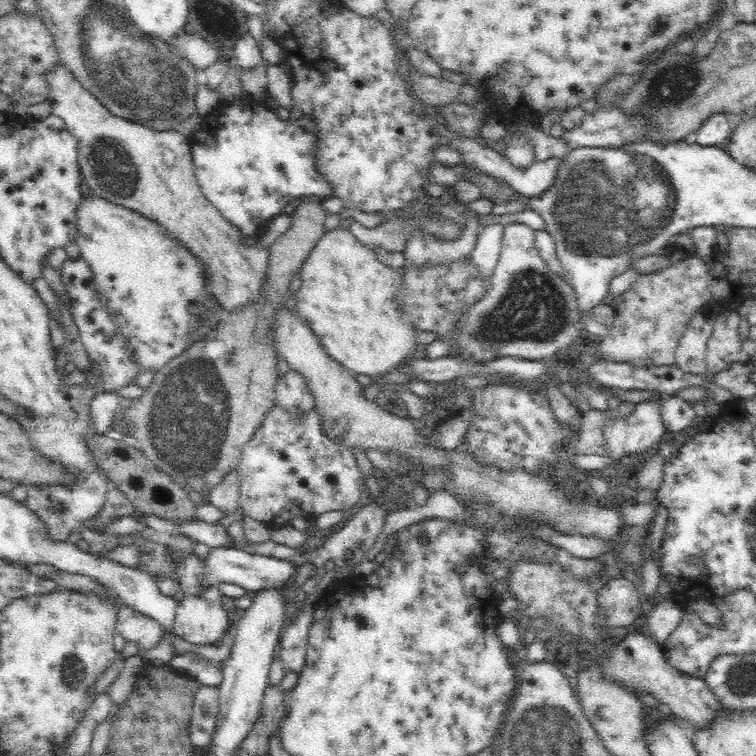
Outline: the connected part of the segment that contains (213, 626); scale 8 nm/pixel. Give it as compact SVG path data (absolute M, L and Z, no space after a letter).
M216 585L199 597L184 596L175 606L171 633L192 644L218 641L231 631L226 610L222 607L222 595Z

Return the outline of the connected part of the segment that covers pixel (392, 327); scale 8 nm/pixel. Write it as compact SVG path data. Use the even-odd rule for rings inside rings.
M338 224L331 230L325 230L316 246L312 248L306 260L297 270L301 285L296 294L297 320L304 324L314 337L320 341L321 348L342 367L355 375L385 374L408 355L414 353L417 343L412 330L398 320L393 311L390 297L393 285L397 284L396 269L384 265L377 259L374 249L356 236L350 226L344 228Z

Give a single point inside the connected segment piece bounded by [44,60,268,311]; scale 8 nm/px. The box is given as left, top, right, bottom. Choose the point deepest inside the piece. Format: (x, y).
(150, 171)

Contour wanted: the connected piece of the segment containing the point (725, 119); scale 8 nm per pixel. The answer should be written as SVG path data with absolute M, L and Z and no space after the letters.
M716 112L697 130L697 142L702 146L720 147L731 140L736 119L728 112Z

